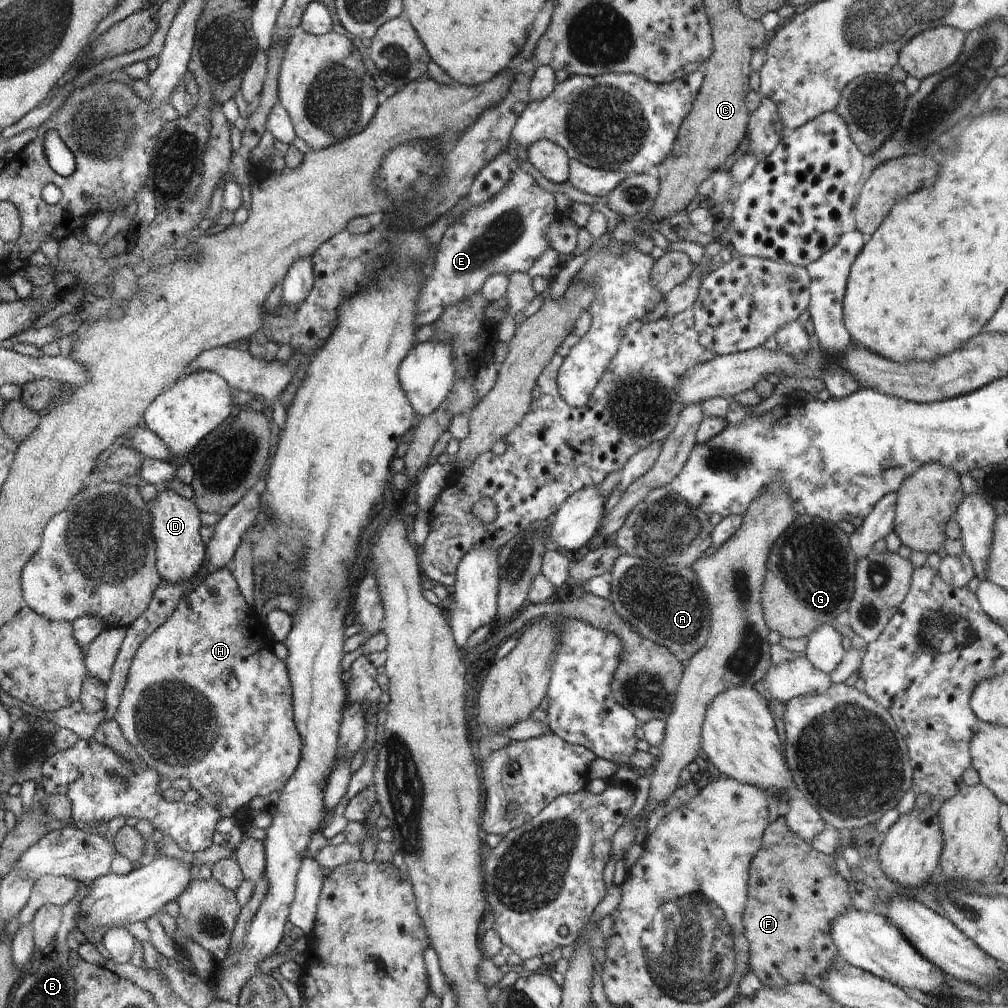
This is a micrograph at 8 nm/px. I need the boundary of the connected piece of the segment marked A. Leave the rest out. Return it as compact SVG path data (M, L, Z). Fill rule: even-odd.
M623 554L615 561L611 573L612 590L608 599L624 624L628 624L640 636L666 648L678 661L690 660L700 648L703 648L710 630L710 608L691 567L665 565L655 560L642 560Z

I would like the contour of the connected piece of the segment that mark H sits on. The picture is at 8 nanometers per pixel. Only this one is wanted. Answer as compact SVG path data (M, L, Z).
M220 568L218 571L206 574L204 582L192 592L184 594L176 606L176 610L152 634L146 636L134 654L127 675L126 686L120 694L120 703L114 714L114 721L118 724L126 741L135 749L139 758L150 768L156 768L163 779L174 781L184 777L190 782L191 788L200 794L205 804L213 805L221 817L235 817L235 813L247 806L256 797L268 797L272 792L284 790L286 782L294 774L300 763L301 753L304 751L304 740L297 729L294 718L294 702L292 701L292 686L288 678L288 670L274 654L272 654L272 640L284 643L292 631L293 618L288 612L280 609L269 611L267 622L256 616L254 608L246 601L236 578L229 570Z

